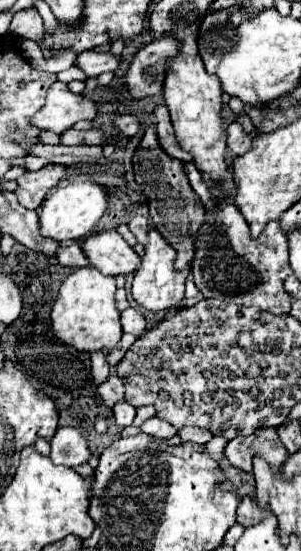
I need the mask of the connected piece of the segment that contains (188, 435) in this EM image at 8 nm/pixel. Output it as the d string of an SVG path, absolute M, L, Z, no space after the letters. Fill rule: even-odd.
M182 427L178 429L178 437L182 441L194 441L194 443L208 443L212 433L208 429L200 429L200 427Z

